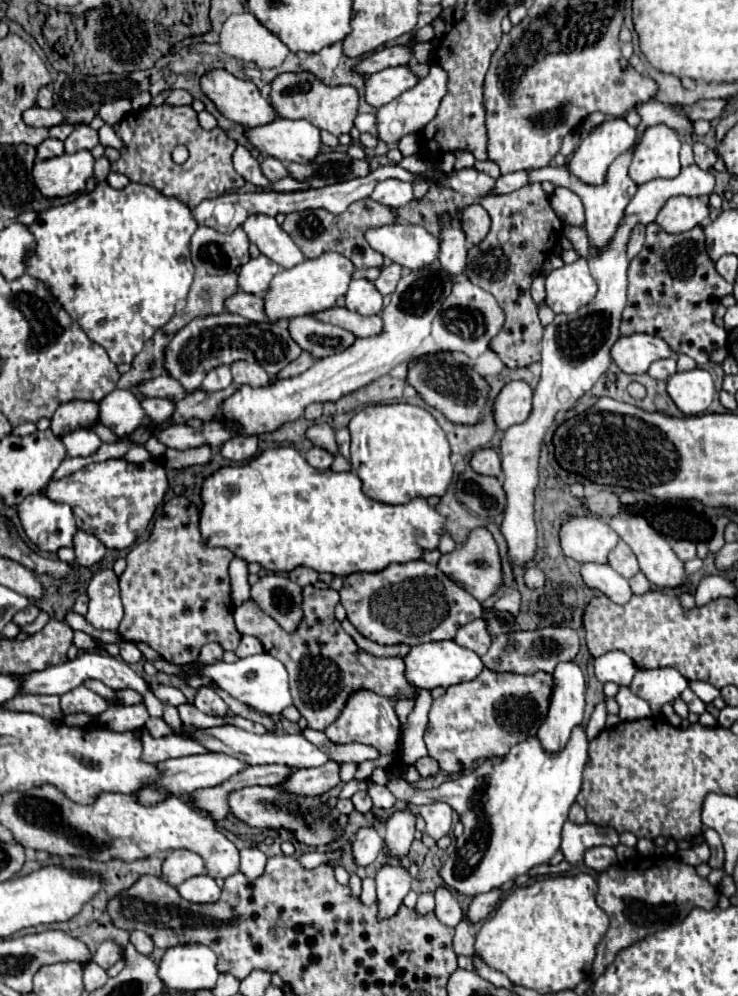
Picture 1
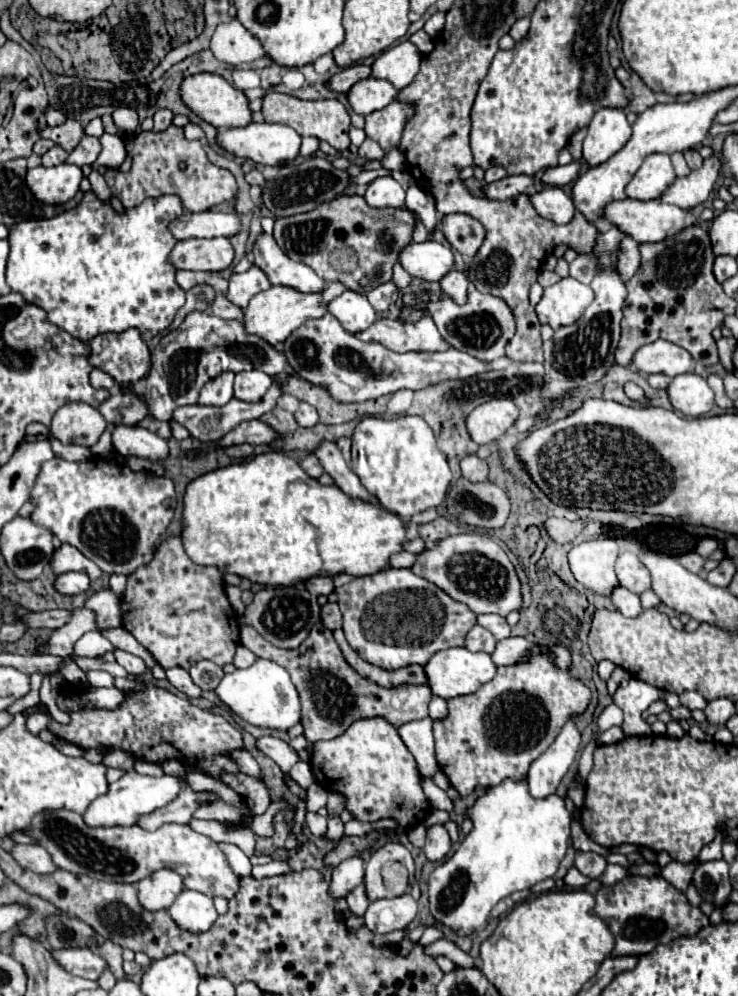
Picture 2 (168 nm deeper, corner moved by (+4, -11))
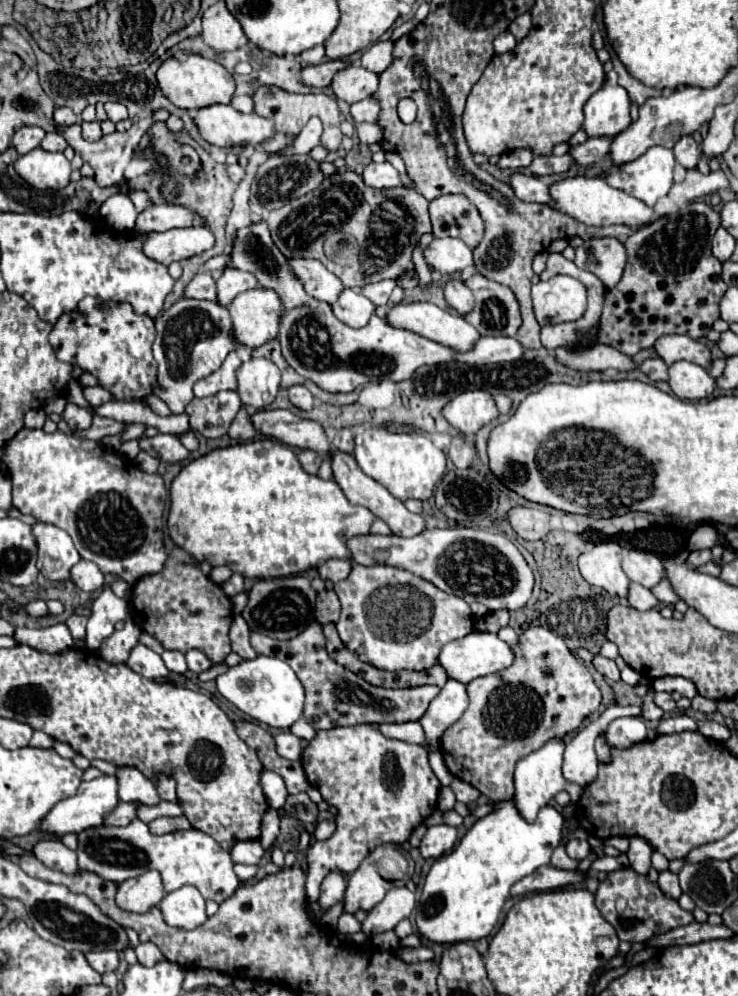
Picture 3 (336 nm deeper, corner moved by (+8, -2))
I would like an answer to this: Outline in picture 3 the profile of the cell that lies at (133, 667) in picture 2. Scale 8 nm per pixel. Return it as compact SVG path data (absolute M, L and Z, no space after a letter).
M140 643L130 651L130 657L128 657L126 665L132 671L136 671L136 673L140 673L142 677L148 677L148 679L170 675L170 671L166 669L164 661L160 659L160 655L152 653L148 647L144 647Z

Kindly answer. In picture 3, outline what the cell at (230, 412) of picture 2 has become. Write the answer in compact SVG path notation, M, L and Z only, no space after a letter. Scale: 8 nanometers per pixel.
M220 391L212 397L194 397L186 405L190 417L190 427L194 433L204 435L206 439L216 439L226 435L228 425L240 411L242 401L236 391Z

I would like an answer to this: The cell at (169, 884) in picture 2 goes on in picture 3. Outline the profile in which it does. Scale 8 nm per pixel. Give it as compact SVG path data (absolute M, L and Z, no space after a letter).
M146 871L140 877L134 877L134 879L120 883L116 903L122 909L134 911L134 913L144 913L150 907L158 905L164 895L166 895L166 891L162 887L160 873L158 871Z

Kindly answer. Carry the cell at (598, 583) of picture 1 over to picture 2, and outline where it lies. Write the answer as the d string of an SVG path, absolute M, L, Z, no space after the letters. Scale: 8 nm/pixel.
M618 586L614 592L612 592L612 604L618 608L618 612L622 612L624 616L628 618L636 618L638 614L642 614L642 604L640 604L640 596Z

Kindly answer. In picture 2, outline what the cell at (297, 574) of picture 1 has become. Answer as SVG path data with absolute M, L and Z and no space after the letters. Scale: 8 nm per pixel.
M316 576L316 578L310 578L306 580L306 590L314 596L328 596L330 592L334 592L334 580L332 576Z

